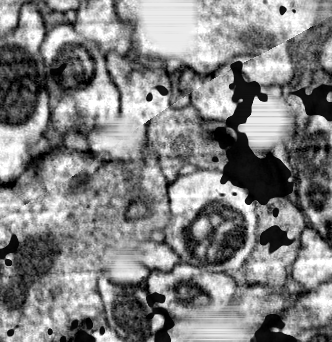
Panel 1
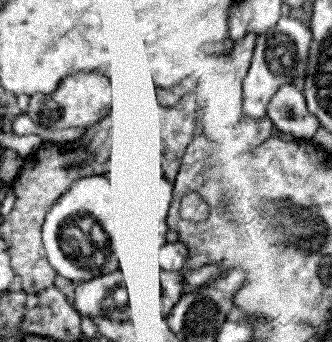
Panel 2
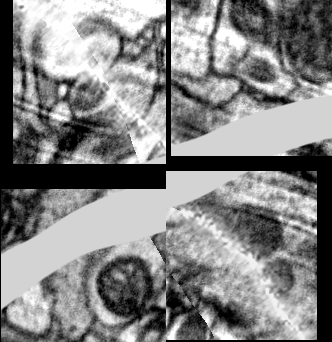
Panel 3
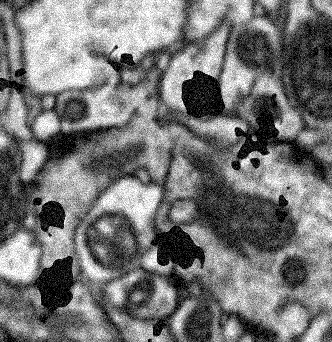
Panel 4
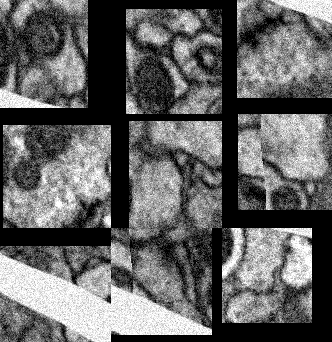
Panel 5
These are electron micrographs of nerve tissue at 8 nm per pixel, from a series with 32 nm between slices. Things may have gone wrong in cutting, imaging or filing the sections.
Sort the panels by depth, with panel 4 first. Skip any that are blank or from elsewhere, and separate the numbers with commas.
4, 3, 2, 5, 1

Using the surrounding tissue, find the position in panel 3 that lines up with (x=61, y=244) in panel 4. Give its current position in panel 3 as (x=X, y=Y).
(x=75, y=290)

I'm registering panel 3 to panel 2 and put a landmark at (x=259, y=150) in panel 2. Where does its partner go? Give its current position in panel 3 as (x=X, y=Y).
(x=230, y=106)

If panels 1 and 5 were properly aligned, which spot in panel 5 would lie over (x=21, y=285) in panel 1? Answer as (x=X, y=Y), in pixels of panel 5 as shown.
(x=33, y=166)

